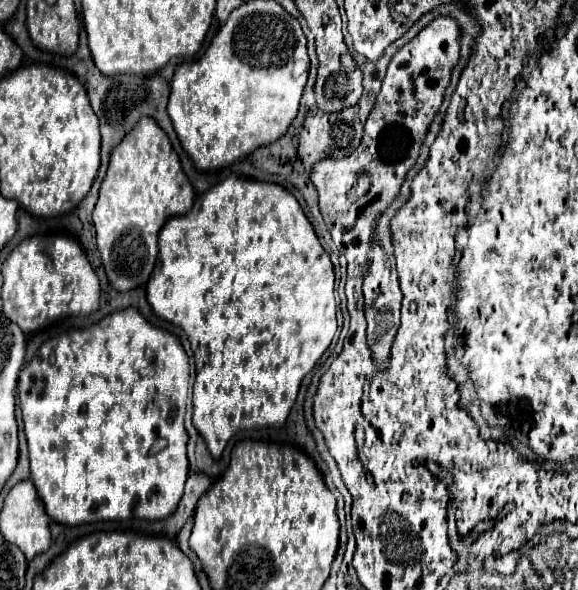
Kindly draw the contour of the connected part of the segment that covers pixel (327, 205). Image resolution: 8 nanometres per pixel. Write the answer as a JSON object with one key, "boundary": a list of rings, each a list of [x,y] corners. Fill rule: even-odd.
{"boundary":[[[438,17],[430,25],[426,25],[412,41],[400,47],[388,63],[382,89],[376,95],[374,109],[368,115],[364,135],[356,151],[342,159],[322,159],[324,187],[316,183],[316,179],[320,179],[320,175],[316,175],[316,163],[310,173],[310,179],[318,191],[318,203],[326,227],[334,239],[334,245],[348,261],[346,297],[350,323],[354,323],[350,327],[360,329],[360,325],[364,323],[364,331],[367,329],[362,279],[368,271],[366,255],[370,251],[370,225],[394,201],[406,171],[416,163],[430,121],[442,105],[444,89],[460,55],[458,33],[458,23],[454,19]]]}

